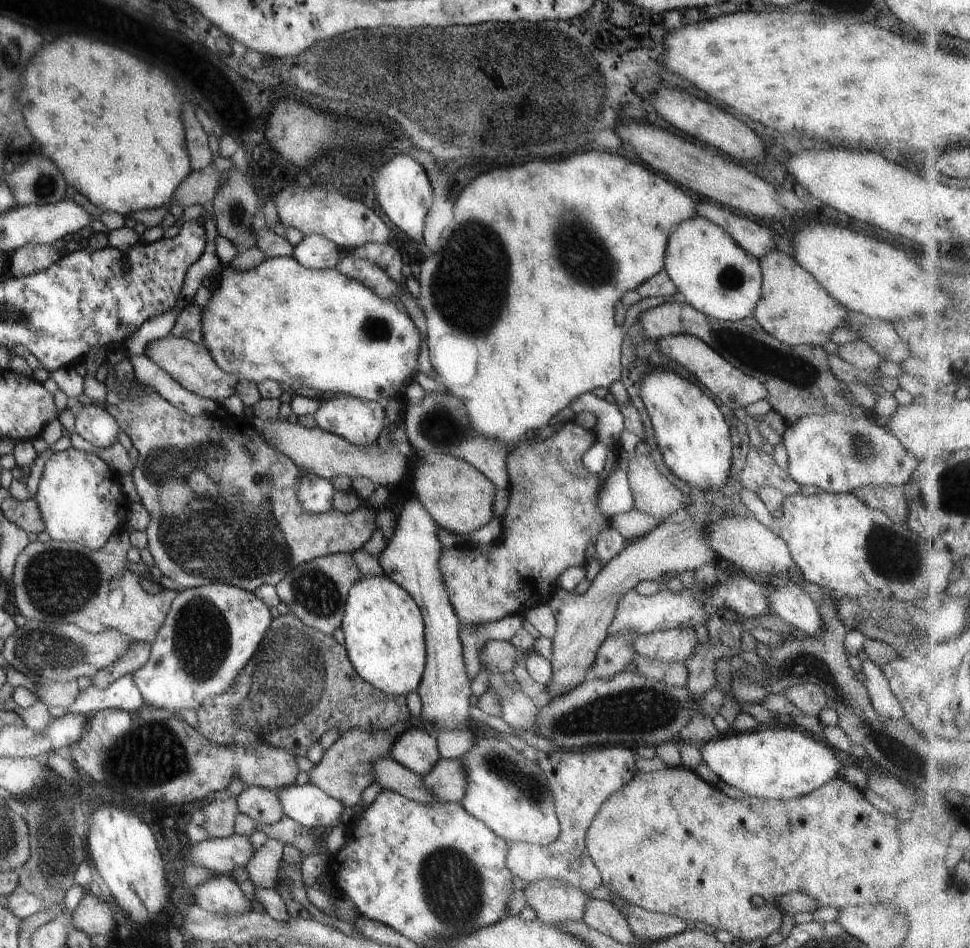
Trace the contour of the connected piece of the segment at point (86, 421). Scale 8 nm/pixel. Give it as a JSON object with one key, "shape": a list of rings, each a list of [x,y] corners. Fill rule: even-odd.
{"shape":[[[97,403],[78,407],[73,432],[95,448],[107,448],[117,443],[119,427],[113,416]]]}

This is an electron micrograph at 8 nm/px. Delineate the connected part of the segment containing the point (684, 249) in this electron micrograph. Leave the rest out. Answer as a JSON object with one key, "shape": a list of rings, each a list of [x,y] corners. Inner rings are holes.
{"shape":[[[699,215],[689,218],[681,222],[681,224],[677,224],[675,232],[671,232],[671,236],[669,236],[669,240],[667,240],[667,248],[665,248],[665,270],[669,275],[669,280],[671,280],[671,282],[675,285],[677,292],[681,292],[681,294],[685,297],[685,302],[693,306],[695,310],[699,310],[699,312],[717,320],[737,321],[751,316],[753,309],[755,308],[755,304],[757,304],[757,300],[759,300],[759,296],[761,294],[762,276],[757,257],[745,252],[745,250],[743,250],[720,226],[713,224],[713,222],[709,222],[709,220],[700,217]]]}

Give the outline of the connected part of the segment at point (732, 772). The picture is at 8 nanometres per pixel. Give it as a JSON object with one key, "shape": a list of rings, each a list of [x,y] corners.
{"shape":[[[772,725],[707,742],[700,754],[719,780],[737,788],[743,795],[788,800],[809,794],[837,775],[841,766],[833,749],[823,739],[803,729]]]}

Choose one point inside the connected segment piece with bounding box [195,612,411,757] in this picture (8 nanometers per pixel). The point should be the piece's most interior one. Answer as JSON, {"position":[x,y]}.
{"position":[303,684]}

